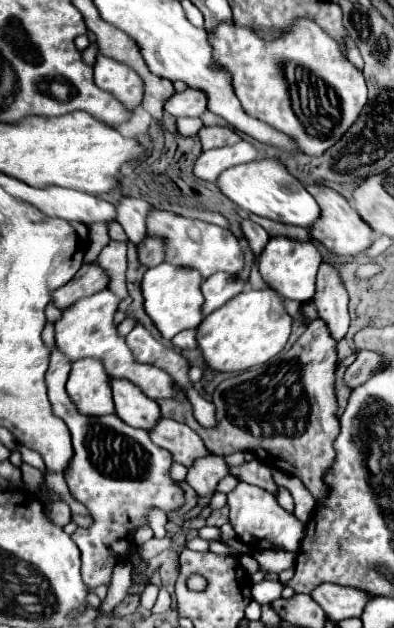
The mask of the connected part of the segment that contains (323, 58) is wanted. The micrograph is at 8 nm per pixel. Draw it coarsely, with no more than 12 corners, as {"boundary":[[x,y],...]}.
{"boundary":[[311,19],[273,41],[219,23],[243,111],[307,155],[367,103],[363,73]]}

